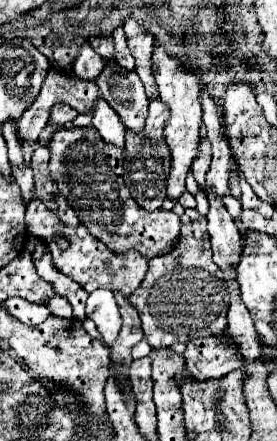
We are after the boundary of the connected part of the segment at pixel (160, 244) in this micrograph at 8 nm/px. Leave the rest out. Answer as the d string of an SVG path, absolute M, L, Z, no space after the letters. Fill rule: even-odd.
M95 127L57 131L49 143L49 151L51 177L55 177L55 183L71 207L79 207L79 221L111 251L123 253L137 249L143 257L151 259L157 257L161 249L177 243L181 219L173 211L143 211L131 199L129 189L123 181L123 155L121 151L115 151L115 147L101 143Z

